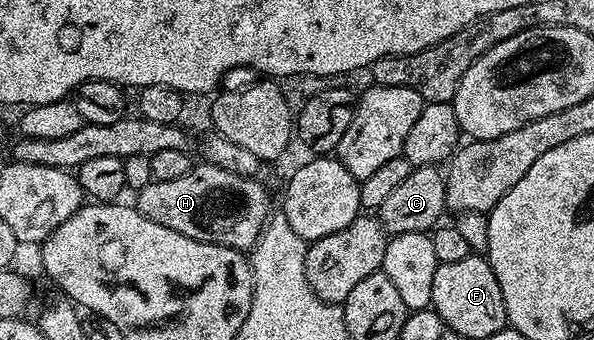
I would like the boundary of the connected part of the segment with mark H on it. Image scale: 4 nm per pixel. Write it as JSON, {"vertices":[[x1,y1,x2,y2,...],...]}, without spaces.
{"vertices":[[191,165,188,176,176,180,150,182,137,191,137,210,148,216,148,220,156,220,156,224,164,224,164,228,172,228,172,232,180,232,192,240,243,252,253,250,272,214,269,192,257,182,257,177,205,165]]}

